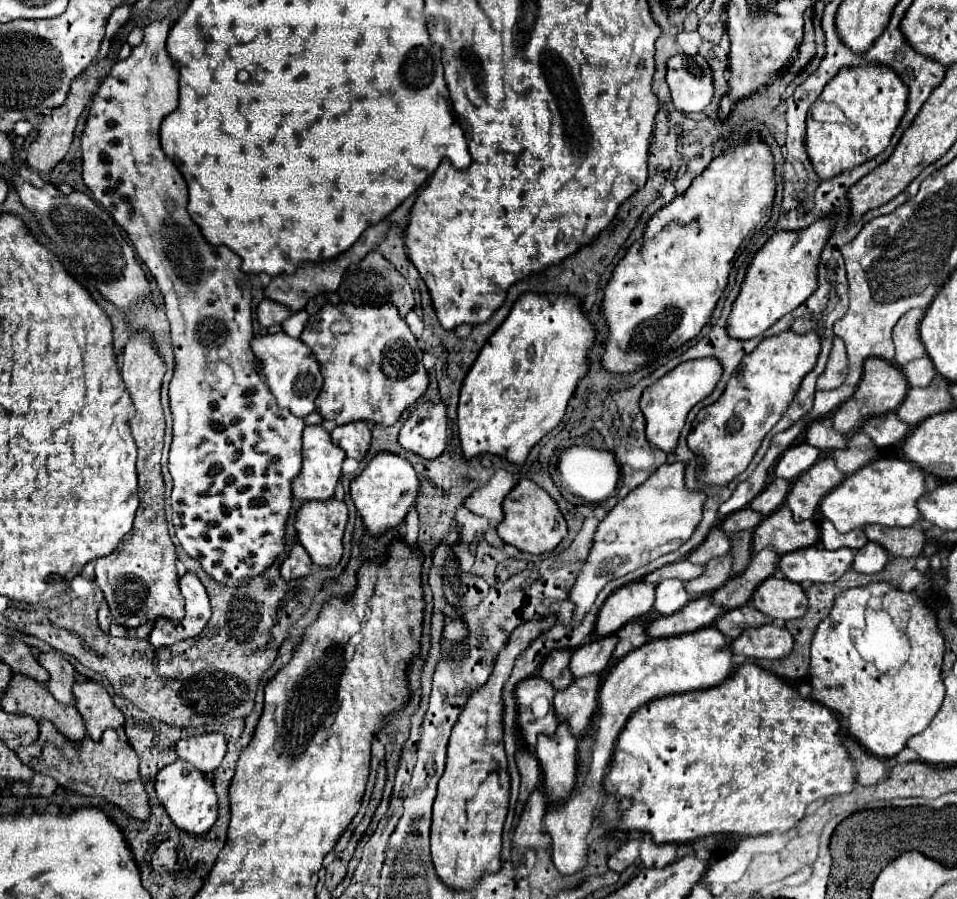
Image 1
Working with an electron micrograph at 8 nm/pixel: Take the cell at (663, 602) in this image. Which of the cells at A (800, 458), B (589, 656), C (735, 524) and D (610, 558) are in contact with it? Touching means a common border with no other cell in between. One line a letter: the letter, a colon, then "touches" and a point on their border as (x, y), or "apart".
A: apart
B: apart
C: apart
D: apart

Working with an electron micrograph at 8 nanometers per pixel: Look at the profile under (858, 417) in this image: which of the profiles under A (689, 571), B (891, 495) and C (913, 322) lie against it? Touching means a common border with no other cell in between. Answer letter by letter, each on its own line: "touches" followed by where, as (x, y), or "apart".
A: apart
B: apart
C: touches (896, 364)

